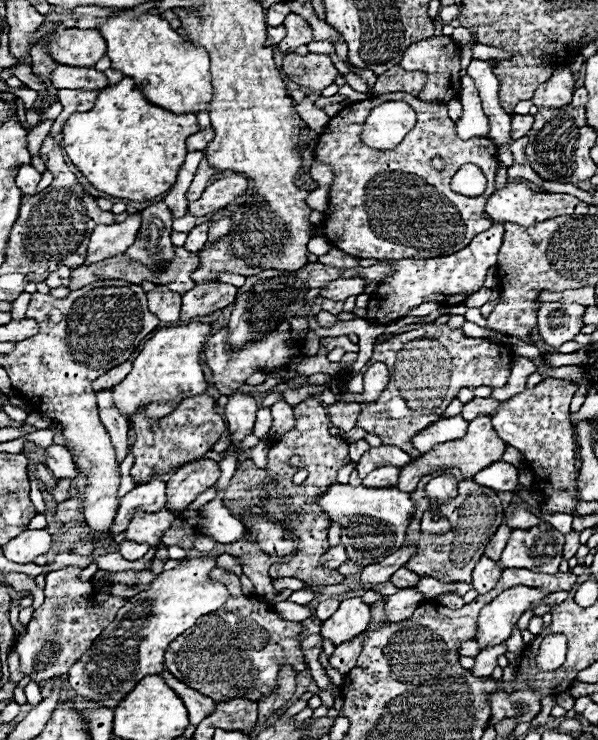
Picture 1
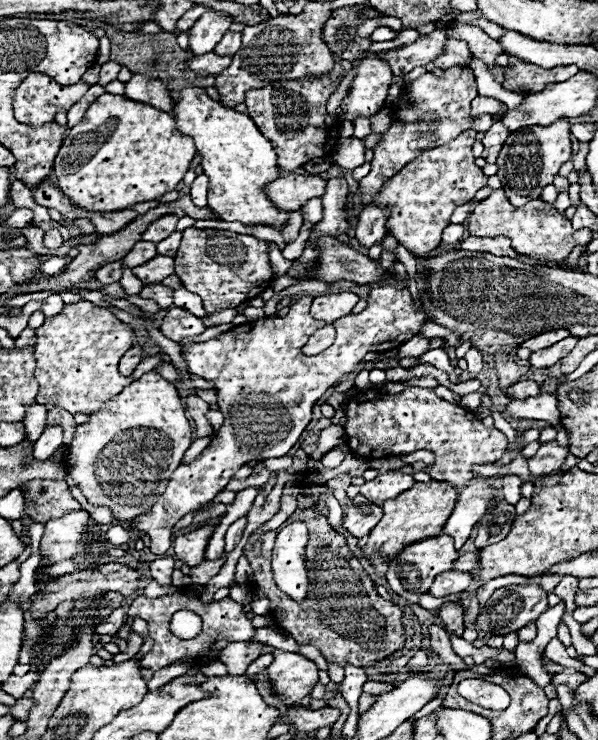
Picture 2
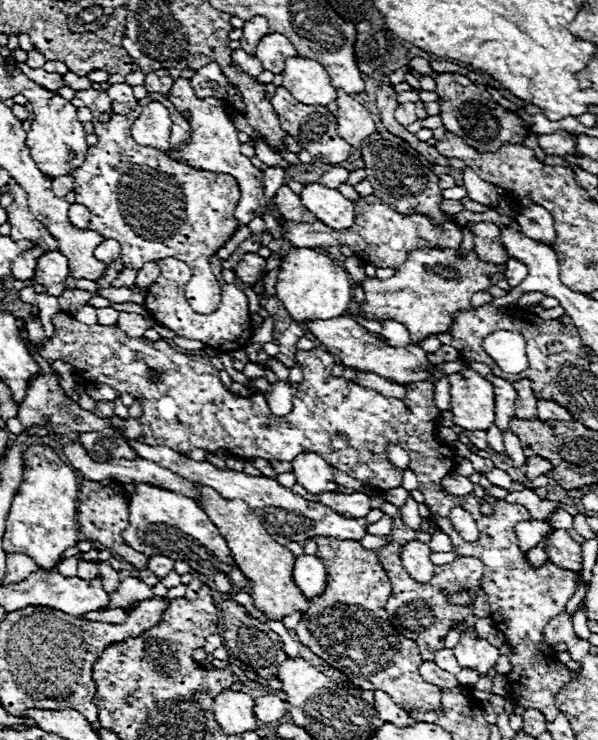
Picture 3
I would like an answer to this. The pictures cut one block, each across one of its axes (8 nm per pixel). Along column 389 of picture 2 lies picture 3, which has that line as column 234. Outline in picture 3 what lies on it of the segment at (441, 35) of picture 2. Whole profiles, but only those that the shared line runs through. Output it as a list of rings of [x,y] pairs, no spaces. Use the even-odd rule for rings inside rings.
[[[234,50],[234,52],[232,52],[232,60],[234,60],[234,64],[238,64],[244,72],[248,72],[252,78],[256,78],[258,74],[264,72],[262,62],[260,62],[256,56],[250,56],[250,54],[242,52],[242,50]]]

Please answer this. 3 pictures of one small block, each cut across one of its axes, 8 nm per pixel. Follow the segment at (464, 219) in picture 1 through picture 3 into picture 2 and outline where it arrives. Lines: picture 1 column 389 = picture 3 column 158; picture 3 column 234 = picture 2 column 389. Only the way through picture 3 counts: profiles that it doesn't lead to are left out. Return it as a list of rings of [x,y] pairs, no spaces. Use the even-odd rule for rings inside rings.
[[[466,130],[452,142],[422,152],[394,178],[390,178],[374,200],[376,204],[388,206],[392,210],[392,216],[386,224],[388,232],[394,234],[402,246],[416,252],[416,256],[424,256],[438,248],[442,230],[450,224],[452,212],[458,206],[468,204],[476,192],[486,186],[488,178],[482,174],[482,168],[474,164],[472,156],[472,142],[476,140],[474,136],[474,130]]]

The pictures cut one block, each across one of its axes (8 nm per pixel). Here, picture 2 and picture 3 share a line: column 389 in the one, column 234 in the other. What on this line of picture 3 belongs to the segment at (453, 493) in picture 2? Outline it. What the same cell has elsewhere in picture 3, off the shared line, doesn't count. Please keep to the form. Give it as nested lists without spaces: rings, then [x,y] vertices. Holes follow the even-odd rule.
[[[196,484],[198,492],[202,494],[200,504],[208,512],[210,520],[214,520],[216,528],[222,532],[224,540],[228,542],[230,554],[240,568],[240,572],[250,580],[250,596],[252,604],[268,618],[268,620],[282,620],[294,612],[306,612],[310,602],[302,594],[302,590],[294,584],[292,572],[294,572],[294,554],[272,540],[272,536],[266,532],[266,528],[260,524],[260,520],[248,510],[242,500],[226,500],[212,488]]]

